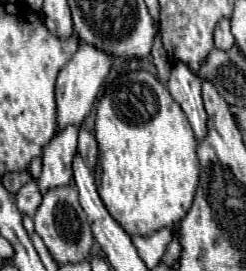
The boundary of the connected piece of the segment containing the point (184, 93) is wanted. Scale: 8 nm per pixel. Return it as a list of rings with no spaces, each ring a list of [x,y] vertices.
[[[173,63],[167,89],[187,115],[197,141],[207,135],[207,113],[203,107],[201,84],[199,77],[193,75],[193,71],[185,63]]]

